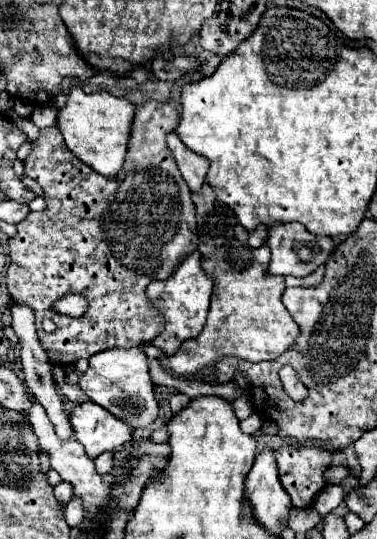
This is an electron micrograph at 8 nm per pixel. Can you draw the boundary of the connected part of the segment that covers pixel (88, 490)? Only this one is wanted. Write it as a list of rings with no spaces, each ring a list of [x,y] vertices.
[[[28,390],[28,394],[30,394],[28,398],[30,398],[30,402],[32,402],[32,408],[30,408],[30,414],[28,414],[28,416],[30,416],[30,424],[32,424],[32,428],[34,428],[36,436],[38,436],[40,450],[50,452],[50,466],[52,466],[54,470],[58,470],[58,474],[62,476],[62,480],[66,480],[66,482],[70,482],[70,484],[74,486],[74,494],[84,500],[84,508],[86,508],[86,510],[90,510],[92,514],[96,514],[98,508],[108,508],[108,506],[112,504],[112,500],[110,500],[110,484],[112,484],[110,474],[102,476],[102,474],[98,474],[98,472],[94,470],[94,460],[86,456],[84,446],[82,446],[74,436],[70,436],[68,440],[60,440],[56,435],[53,425],[49,421],[46,410],[38,400],[34,398],[32,390]]]

